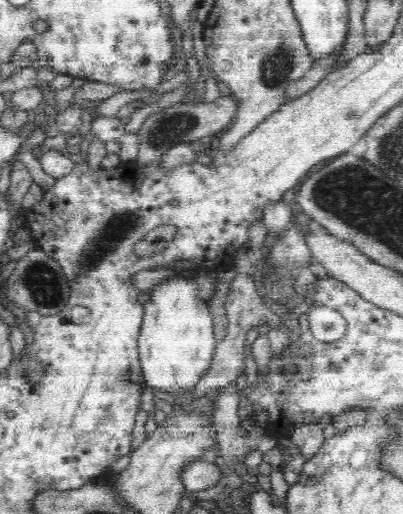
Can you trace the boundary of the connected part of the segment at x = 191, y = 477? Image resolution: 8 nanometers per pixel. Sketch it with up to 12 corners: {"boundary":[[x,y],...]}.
{"boundary":[[194,460],[179,474],[186,491],[206,490],[222,482],[222,470]]}

